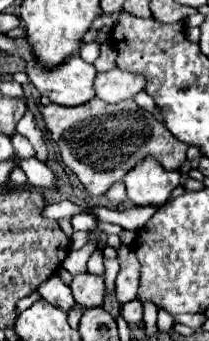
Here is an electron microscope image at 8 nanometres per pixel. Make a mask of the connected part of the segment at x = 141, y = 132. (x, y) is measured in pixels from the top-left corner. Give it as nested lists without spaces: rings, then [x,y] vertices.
[[[95,97],[79,107],[49,103],[39,107],[39,113],[51,139],[61,149],[63,163],[79,177],[91,195],[105,195],[115,181],[123,179],[123,175],[147,155],[159,159],[167,169],[179,169],[185,161],[187,145],[173,137],[163,123],[159,123],[149,111],[141,109],[133,99],[111,105]]]

